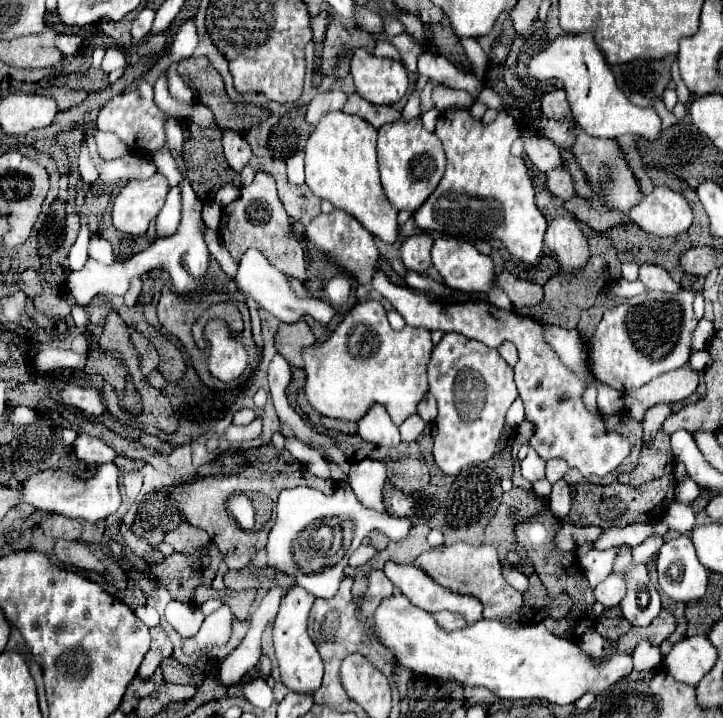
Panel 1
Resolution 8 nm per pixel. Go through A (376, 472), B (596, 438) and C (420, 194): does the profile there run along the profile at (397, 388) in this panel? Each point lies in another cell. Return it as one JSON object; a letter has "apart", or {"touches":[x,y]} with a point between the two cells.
{"A":"apart","B":{"touches":[420,326]},"C":"apart"}

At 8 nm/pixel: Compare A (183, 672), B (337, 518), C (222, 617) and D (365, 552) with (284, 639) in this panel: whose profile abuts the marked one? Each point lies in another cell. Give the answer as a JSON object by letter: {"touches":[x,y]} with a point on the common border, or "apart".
{"A":"apart","B":{"touches":[306,590]},"C":"apart","D":"apart"}

